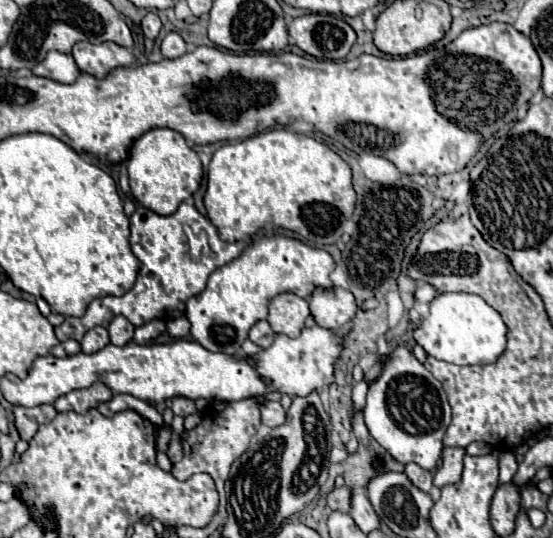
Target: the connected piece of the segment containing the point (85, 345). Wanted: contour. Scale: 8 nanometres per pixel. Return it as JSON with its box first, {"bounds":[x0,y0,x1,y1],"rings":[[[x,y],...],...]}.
{"bounds":[82,326,110,354],"rings":[[[98,326],[98,328],[92,328],[84,334],[84,340],[82,340],[82,352],[84,354],[94,354],[98,350],[102,350],[104,346],[110,344],[110,338],[108,338],[108,330]]]}

